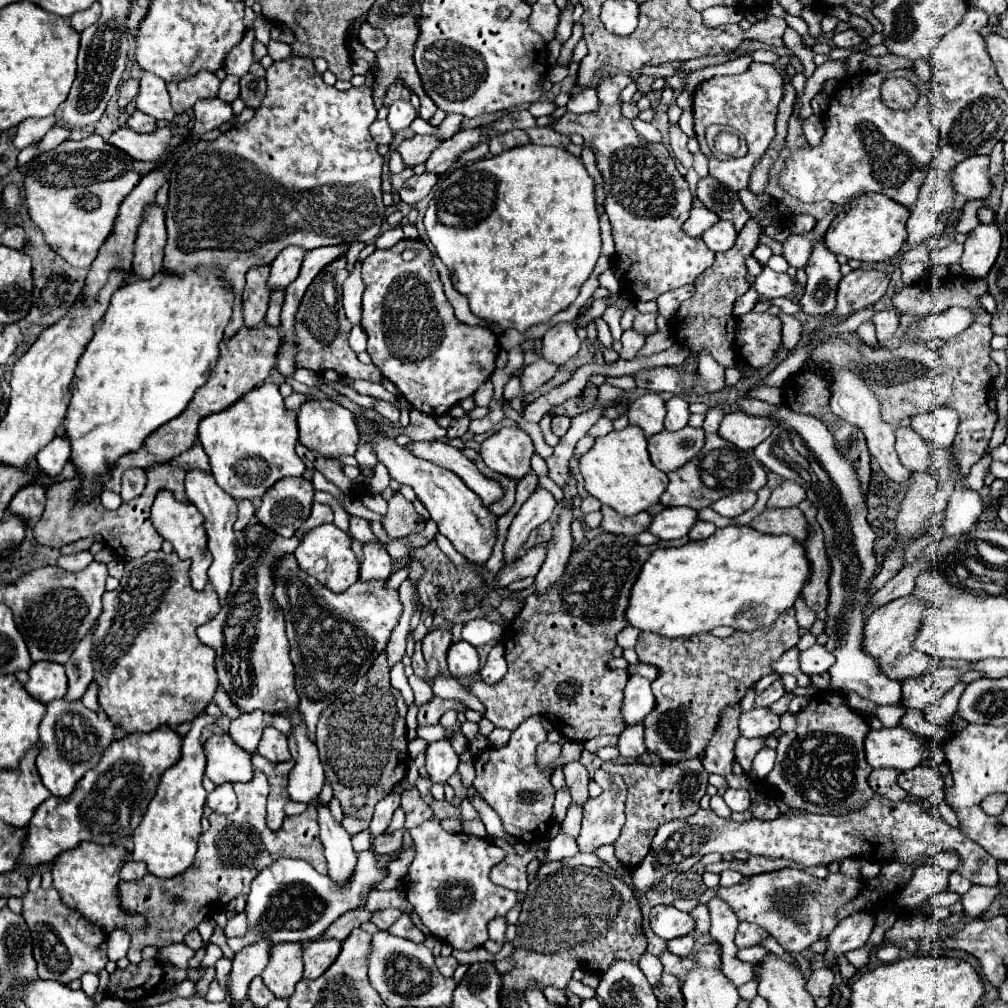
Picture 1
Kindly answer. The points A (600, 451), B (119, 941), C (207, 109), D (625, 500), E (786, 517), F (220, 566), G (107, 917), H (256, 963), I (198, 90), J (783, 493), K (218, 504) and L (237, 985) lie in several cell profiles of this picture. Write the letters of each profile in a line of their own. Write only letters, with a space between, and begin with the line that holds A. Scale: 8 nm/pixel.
A D
B
C
E
F K
G
H L
I
J

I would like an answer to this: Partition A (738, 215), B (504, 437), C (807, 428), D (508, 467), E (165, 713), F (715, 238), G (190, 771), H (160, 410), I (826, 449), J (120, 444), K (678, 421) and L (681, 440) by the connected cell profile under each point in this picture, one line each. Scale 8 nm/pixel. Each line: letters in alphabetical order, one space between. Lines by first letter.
A
B D
C I
E
F
G
H J
K
L

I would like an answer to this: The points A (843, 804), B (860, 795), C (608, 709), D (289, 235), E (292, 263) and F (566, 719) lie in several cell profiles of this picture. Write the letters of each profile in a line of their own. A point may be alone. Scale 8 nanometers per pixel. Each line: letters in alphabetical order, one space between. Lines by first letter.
A B
C F
D
E

